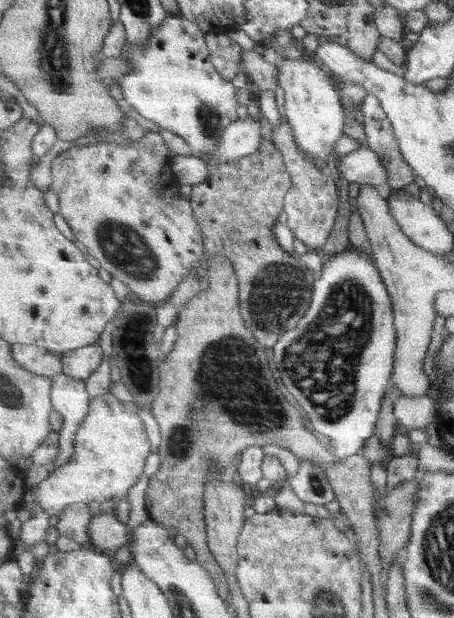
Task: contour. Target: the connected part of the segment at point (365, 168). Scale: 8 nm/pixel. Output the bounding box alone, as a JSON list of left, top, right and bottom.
[338,145,391,191]

